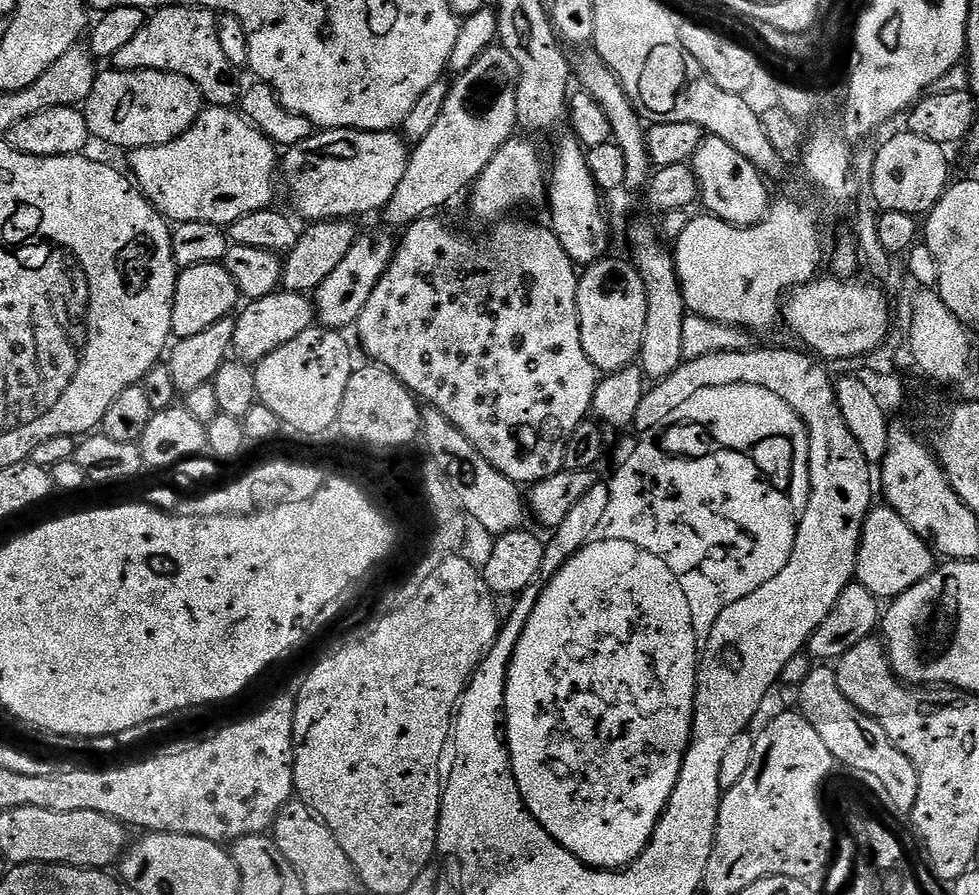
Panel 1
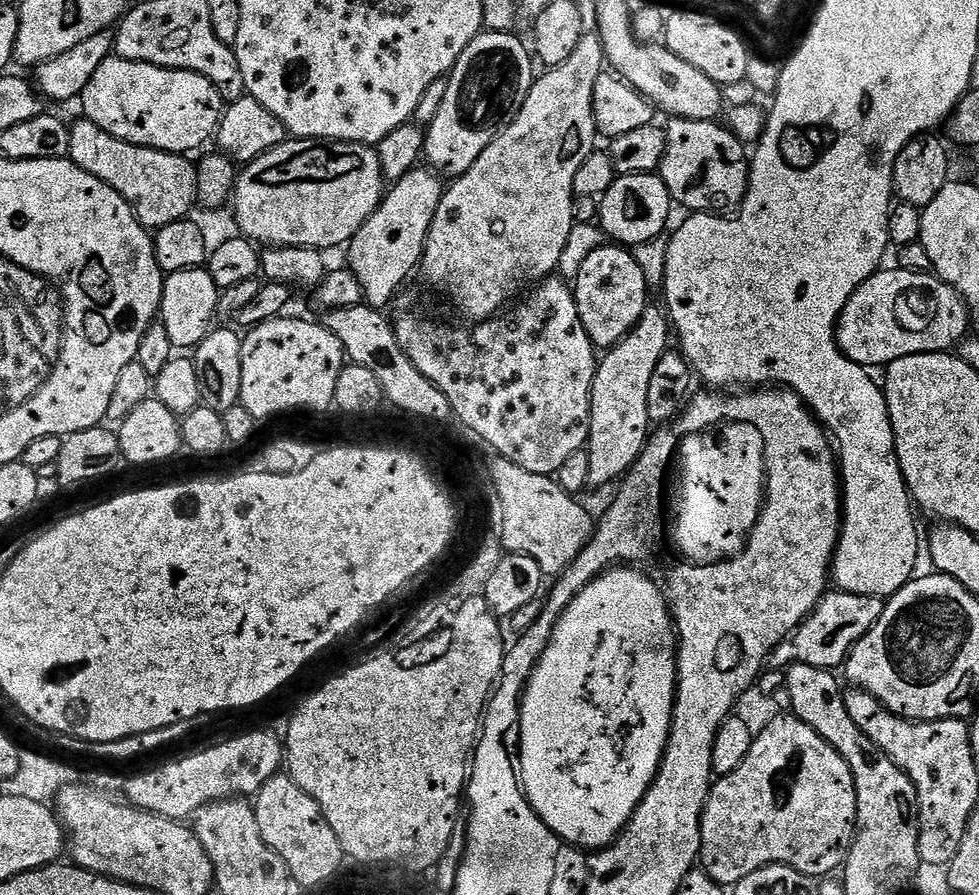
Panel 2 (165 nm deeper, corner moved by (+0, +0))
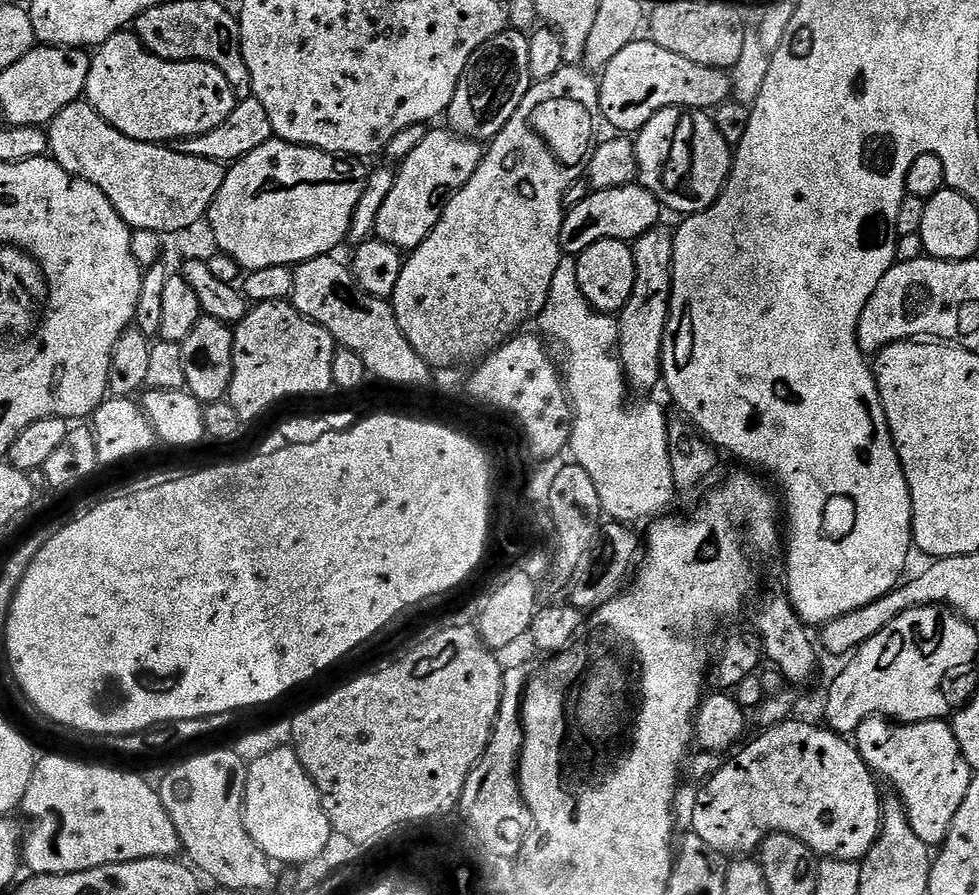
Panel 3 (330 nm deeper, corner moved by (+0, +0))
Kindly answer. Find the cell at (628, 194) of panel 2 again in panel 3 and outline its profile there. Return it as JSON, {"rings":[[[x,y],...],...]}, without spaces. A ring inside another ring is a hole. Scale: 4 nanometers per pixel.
{"rings":[[[639,182],[605,192],[589,191],[586,199],[564,213],[560,231],[561,253],[568,258],[581,256],[589,246],[599,240],[634,242],[661,223],[660,212],[662,213],[662,205],[659,198]]]}

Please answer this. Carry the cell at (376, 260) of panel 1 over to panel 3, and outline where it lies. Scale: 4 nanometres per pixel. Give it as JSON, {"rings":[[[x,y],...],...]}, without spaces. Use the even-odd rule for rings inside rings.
{"rings":[[[429,130],[421,144],[399,161],[394,190],[390,190],[382,210],[378,210],[375,235],[401,250],[417,248],[438,226],[450,198],[474,178],[485,151],[483,143],[451,130]]]}

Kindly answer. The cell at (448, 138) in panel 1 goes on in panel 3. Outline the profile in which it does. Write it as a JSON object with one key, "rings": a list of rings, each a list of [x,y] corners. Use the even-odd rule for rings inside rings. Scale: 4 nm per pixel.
{"rings":[[[508,30],[483,44],[470,58],[468,69],[458,82],[454,102],[446,113],[451,131],[477,142],[490,142],[514,118],[514,110],[522,106],[522,98],[533,86],[530,74],[528,36],[523,31]]]}

